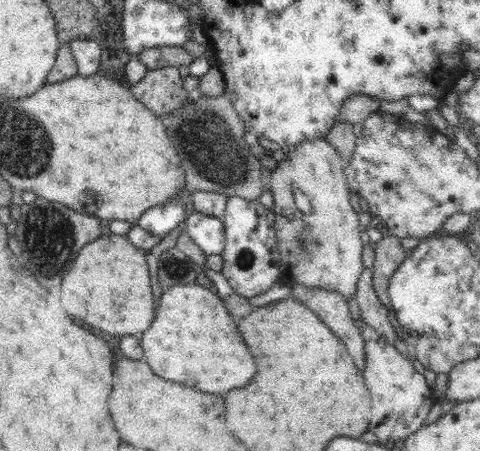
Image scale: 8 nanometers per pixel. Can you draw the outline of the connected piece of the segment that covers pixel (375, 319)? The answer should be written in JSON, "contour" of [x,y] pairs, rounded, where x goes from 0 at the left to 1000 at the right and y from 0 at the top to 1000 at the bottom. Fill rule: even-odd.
{"contour":[[[773,594],[754,601],[742,632],[740,661],[756,714],[821,765],[827,756],[825,738],[831,725],[819,714],[815,683],[792,670],[777,641],[777,599]]]}

